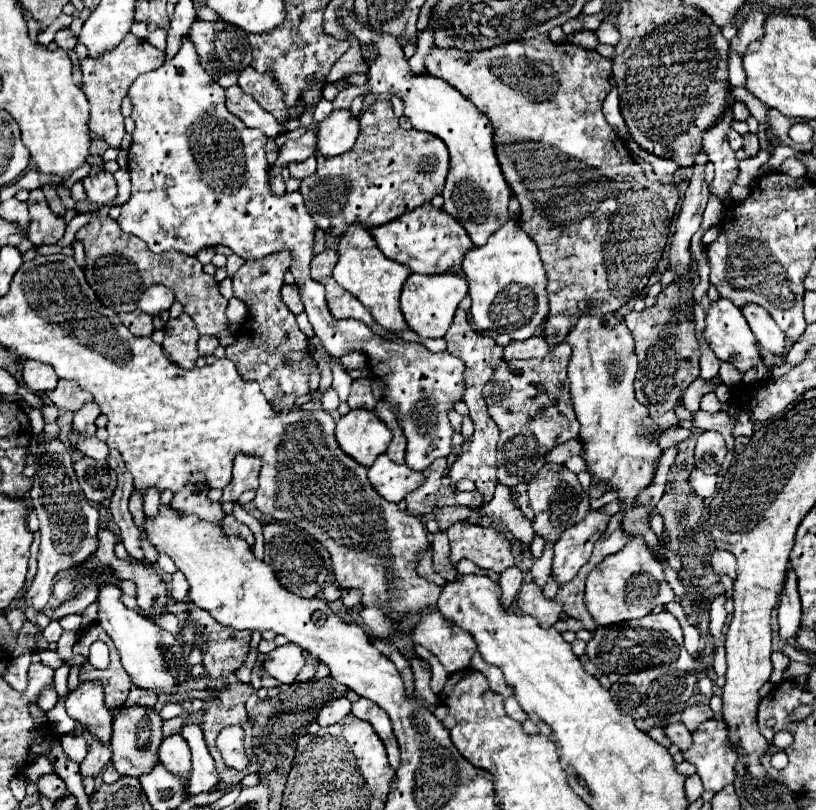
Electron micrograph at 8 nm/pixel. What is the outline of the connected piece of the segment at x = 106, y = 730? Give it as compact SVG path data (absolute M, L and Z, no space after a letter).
M98 680L80 682L66 698L66 712L70 718L86 726L92 736L98 736L104 744L110 742L112 714L104 704L104 688Z

